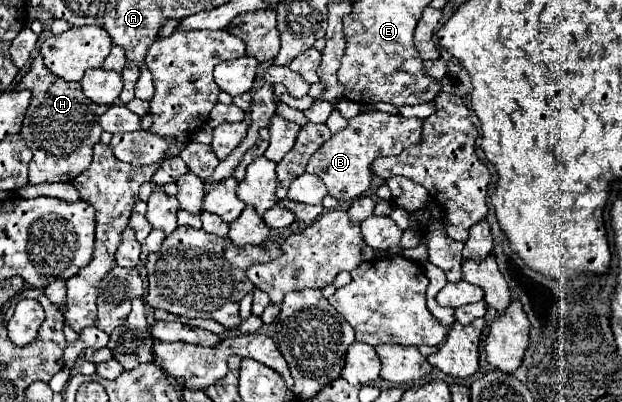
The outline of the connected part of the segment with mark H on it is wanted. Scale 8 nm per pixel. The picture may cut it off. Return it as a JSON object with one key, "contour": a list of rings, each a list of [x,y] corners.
{"contour":[[[38,53],[28,73],[18,81],[16,89],[30,89],[32,101],[24,117],[22,139],[32,149],[34,157],[30,161],[30,183],[50,183],[50,181],[72,181],[92,163],[92,147],[100,141],[100,117],[106,113],[106,105],[96,105],[84,97],[80,83],[68,83],[54,77],[42,63]]]}

